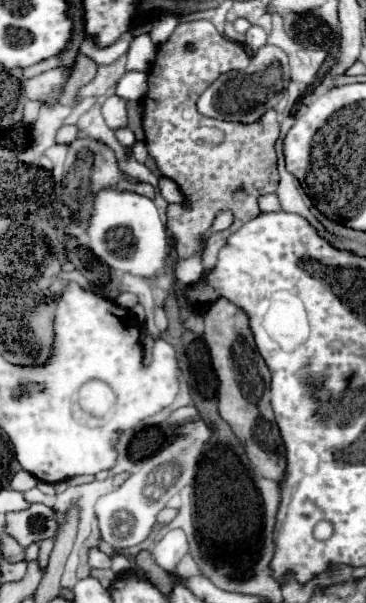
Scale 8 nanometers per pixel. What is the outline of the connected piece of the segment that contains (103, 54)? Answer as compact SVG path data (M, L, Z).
M127 31L115 43L111 43L109 47L97 47L95 45L95 37L89 37L89 39L83 41L83 45L81 45L83 49L81 51L85 55L89 55L97 65L109 65L109 63L117 61L123 53L127 53L131 39L133 39L133 35L131 35L131 31Z

